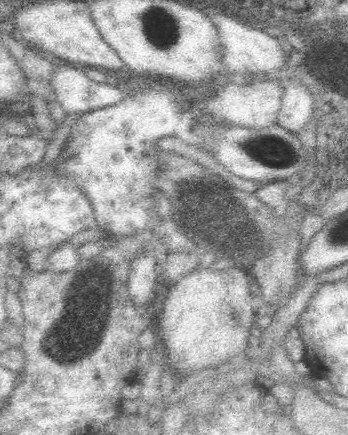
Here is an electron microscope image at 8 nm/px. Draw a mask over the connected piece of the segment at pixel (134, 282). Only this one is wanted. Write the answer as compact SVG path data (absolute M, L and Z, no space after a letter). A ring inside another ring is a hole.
M151 254L137 256L133 259L129 269L129 280L126 280L126 282L135 306L143 304L143 306L149 308L153 298L157 298L155 286L159 282L158 266L155 256Z

